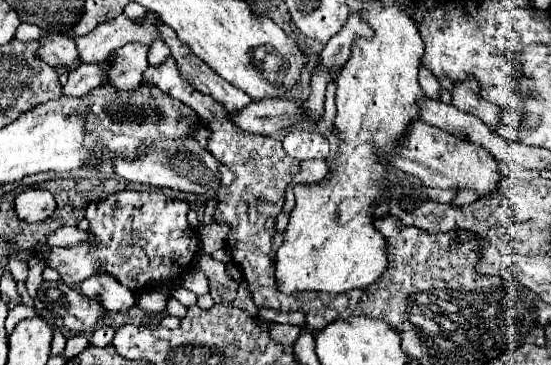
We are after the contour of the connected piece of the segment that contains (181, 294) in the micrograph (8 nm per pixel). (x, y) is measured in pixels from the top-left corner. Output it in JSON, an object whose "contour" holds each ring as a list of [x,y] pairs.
{"contour":[[[176,289],[176,291],[174,291],[174,299],[178,299],[182,305],[190,307],[190,305],[196,305],[198,295],[196,295],[196,293],[192,293],[190,289]]]}

